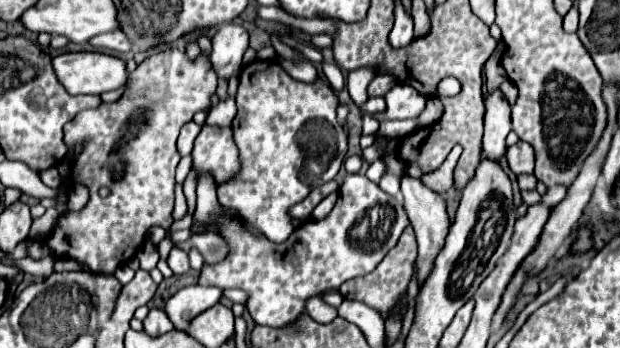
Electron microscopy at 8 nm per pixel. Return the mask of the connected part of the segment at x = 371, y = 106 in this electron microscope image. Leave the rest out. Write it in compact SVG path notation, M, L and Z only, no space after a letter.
M376 96L376 98L368 98L364 104L362 104L362 110L368 112L368 114L374 114L374 112L382 112L386 108L384 104L384 98L382 96Z

